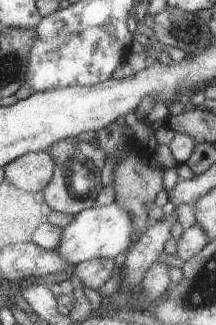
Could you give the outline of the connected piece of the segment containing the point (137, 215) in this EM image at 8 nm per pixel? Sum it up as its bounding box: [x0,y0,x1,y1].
[89,121,163,244]

